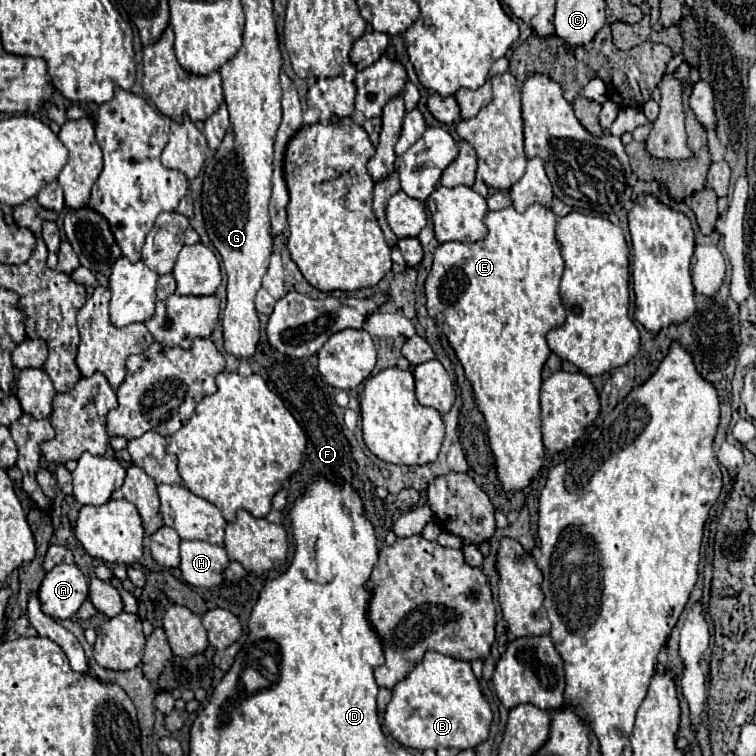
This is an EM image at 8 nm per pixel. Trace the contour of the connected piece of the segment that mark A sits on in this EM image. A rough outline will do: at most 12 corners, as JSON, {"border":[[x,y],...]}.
{"border":[[55,565],[39,587],[53,619],[71,619],[89,593],[77,565]]}

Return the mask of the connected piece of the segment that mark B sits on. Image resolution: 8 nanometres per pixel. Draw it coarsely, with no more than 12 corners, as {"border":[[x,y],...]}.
{"border":[[429,651],[383,721],[403,747],[473,749],[493,713],[467,661]]}

